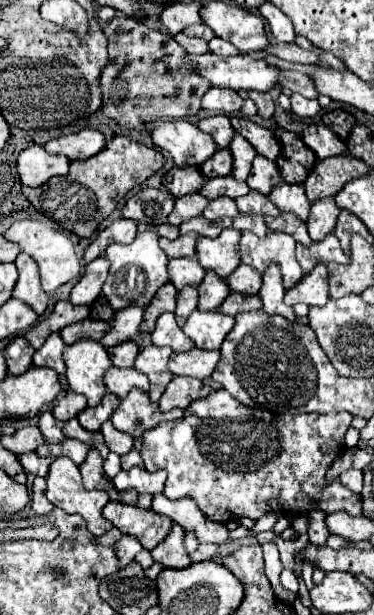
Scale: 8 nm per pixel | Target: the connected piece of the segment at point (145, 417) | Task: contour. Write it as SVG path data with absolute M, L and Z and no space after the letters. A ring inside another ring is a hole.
M133 390L121 400L119 408L111 416L111 422L117 430L127 432L133 438L137 438L161 422L181 420L183 416L185 416L185 410L181 408L171 410L171 412L161 412L159 406L149 400L147 392Z

